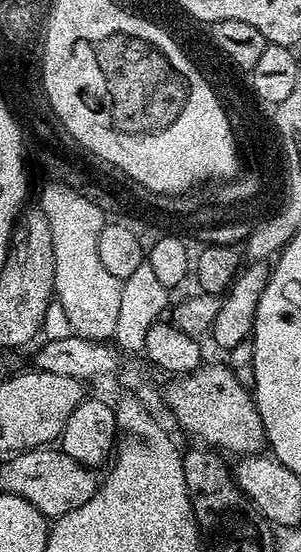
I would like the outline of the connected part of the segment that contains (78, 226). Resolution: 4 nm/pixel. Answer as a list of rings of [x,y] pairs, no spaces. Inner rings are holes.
[[[58,180],[47,181],[38,201],[38,207],[48,218],[52,231],[53,254],[56,257],[56,278],[54,279],[55,299],[71,328],[71,333],[85,340],[107,341],[114,335],[120,311],[122,283],[114,274],[108,272],[100,263],[99,238],[100,231],[108,222],[106,213],[88,198]]]

